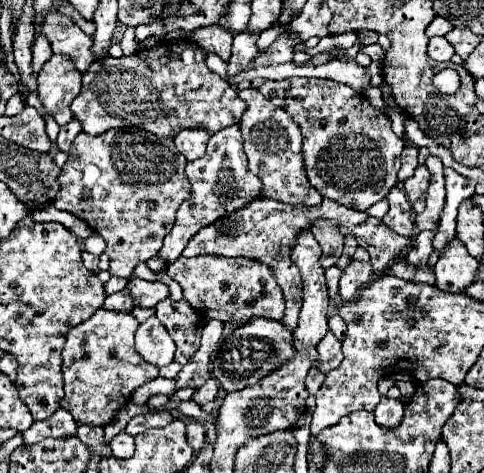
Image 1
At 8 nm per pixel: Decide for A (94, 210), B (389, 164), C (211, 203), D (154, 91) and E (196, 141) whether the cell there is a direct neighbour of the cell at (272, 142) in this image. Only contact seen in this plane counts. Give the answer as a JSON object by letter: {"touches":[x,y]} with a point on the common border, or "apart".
{"A":"apart","B":{"touches":[301,135]},"C":{"touches":[247,161]},"D":{"touches":[245,108]},"E":"apart"}

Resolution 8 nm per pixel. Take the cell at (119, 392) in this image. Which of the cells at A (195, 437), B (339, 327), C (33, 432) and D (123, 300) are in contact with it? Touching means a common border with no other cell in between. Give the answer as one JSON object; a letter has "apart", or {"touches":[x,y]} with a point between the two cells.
{"A":"apart","B":"apart","C":{"touches":[71,415]},"D":{"touches":[115,310]}}

